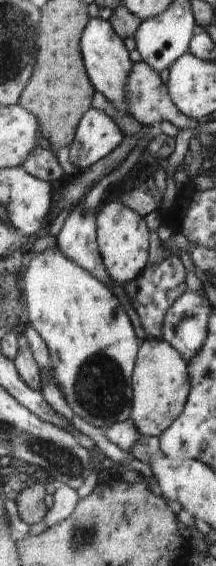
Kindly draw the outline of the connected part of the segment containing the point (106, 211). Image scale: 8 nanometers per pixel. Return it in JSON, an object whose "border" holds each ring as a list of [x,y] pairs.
{"border":[[[111,201],[96,213],[97,241],[105,269],[119,285],[135,280],[149,260],[149,231],[145,219],[123,202]]]}

